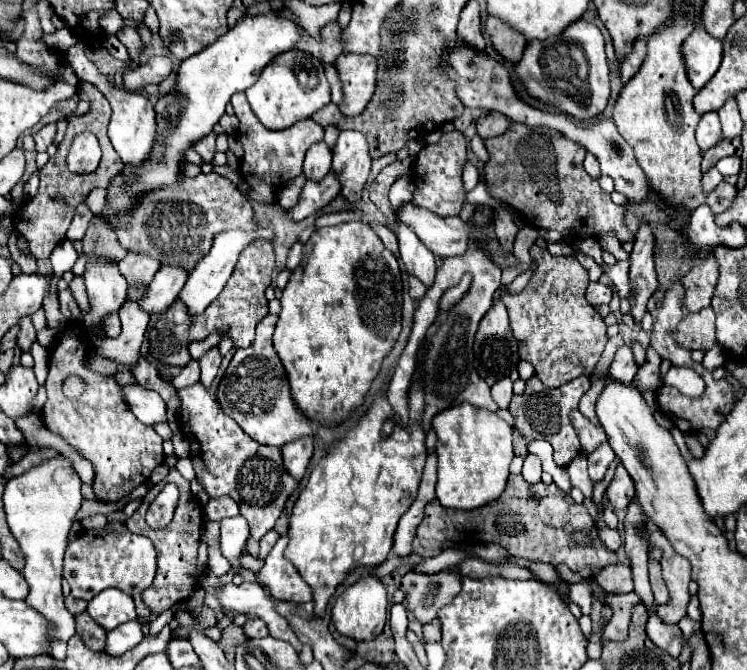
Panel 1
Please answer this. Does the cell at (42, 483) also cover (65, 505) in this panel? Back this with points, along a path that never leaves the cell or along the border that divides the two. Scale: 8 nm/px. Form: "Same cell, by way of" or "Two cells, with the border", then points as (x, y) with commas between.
Same cell, by way of (54, 493)

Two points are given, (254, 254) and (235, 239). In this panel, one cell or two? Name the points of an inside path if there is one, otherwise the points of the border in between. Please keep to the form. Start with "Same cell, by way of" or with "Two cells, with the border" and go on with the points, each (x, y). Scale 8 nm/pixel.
Two cells, with the border (200, 313), (219, 297), (229, 277), (233, 274), (241, 253), (257, 239), (271, 242)

